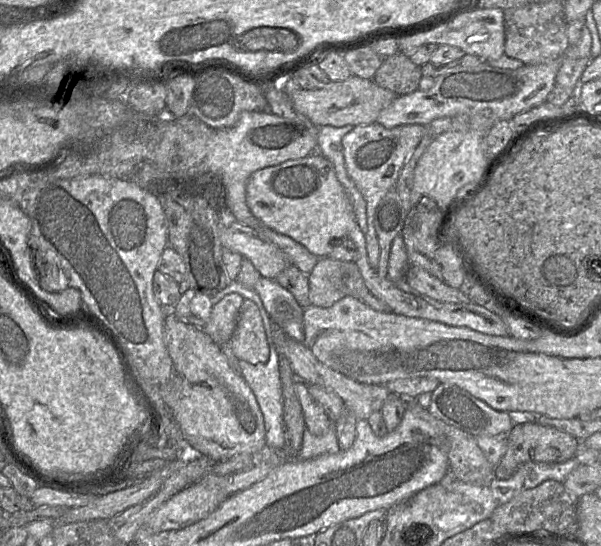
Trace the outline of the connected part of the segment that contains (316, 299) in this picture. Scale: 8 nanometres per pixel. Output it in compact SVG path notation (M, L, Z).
M321 257L309 279L309 298L311 304L319 307L330 307L346 296L341 275L343 261Z

